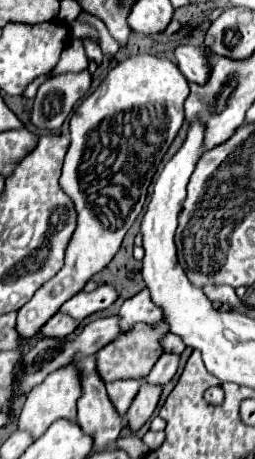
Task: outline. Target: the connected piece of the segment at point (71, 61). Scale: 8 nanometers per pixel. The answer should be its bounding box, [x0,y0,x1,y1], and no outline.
[51,40,89,76]

